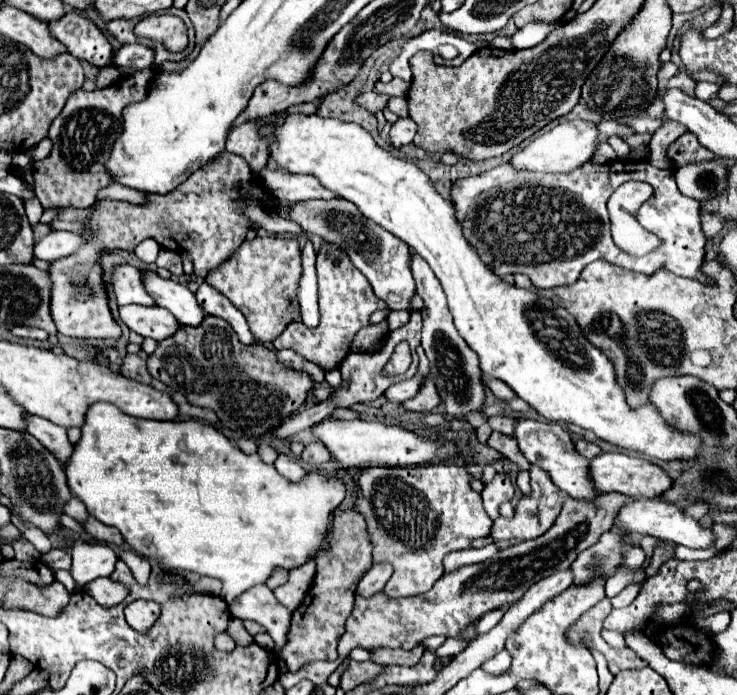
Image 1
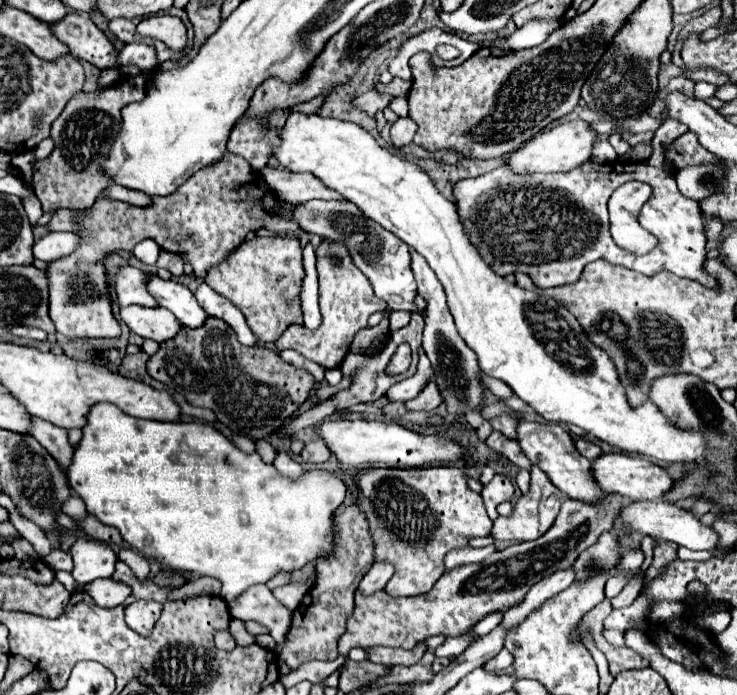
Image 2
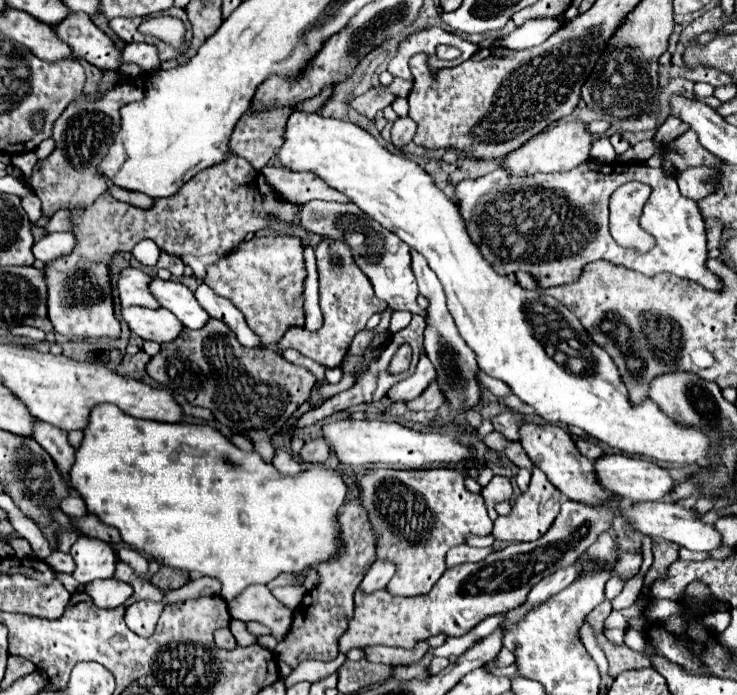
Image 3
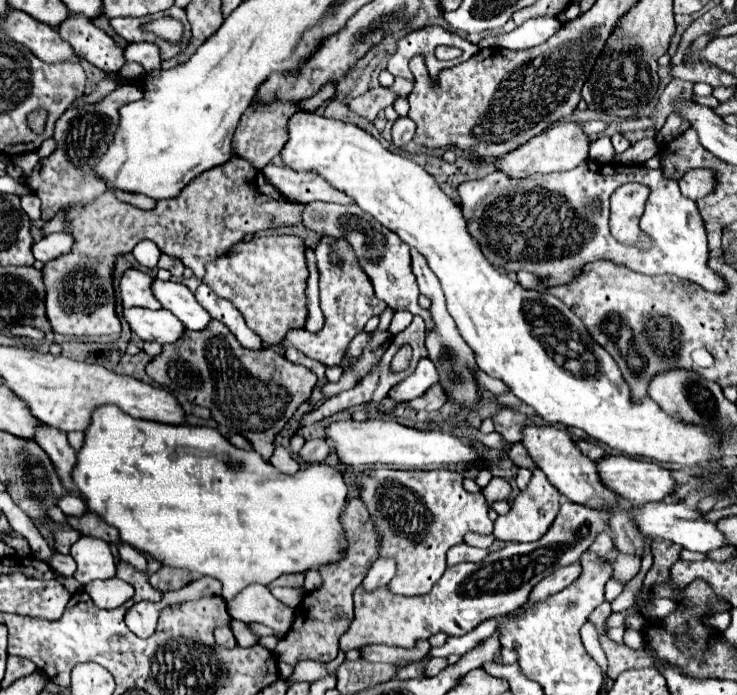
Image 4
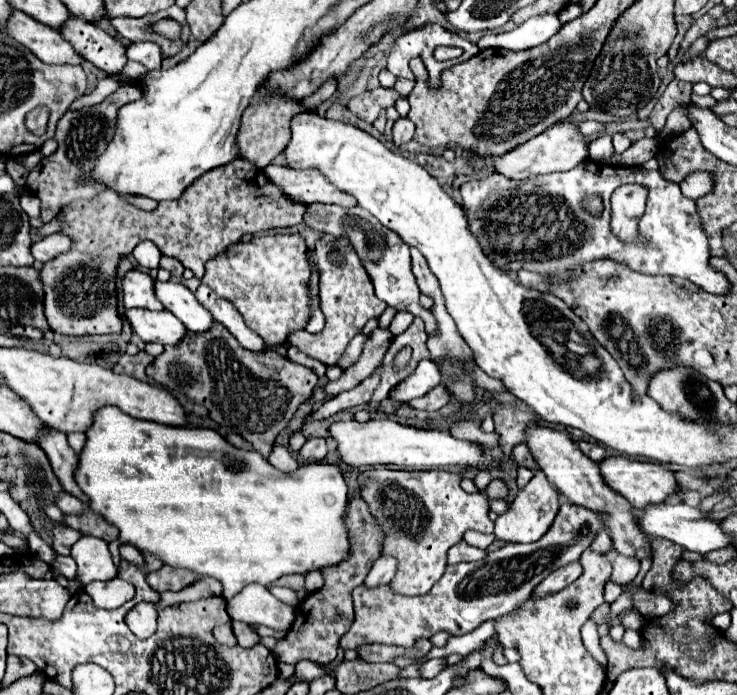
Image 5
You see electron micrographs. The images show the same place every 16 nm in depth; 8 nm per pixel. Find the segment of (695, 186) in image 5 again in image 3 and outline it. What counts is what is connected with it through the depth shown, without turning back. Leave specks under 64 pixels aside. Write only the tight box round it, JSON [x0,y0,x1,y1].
[678,168,718,200]

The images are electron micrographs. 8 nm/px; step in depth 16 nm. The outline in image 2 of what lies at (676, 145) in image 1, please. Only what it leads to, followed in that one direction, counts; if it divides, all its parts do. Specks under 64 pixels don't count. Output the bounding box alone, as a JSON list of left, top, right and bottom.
[664,130,718,174]

